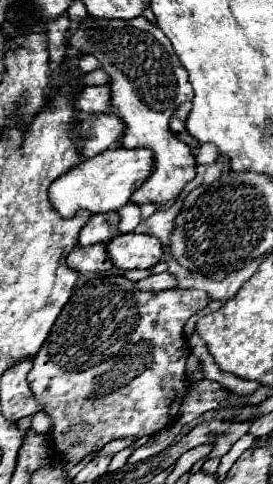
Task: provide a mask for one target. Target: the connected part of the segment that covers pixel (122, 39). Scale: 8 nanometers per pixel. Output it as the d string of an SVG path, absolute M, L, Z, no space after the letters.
M88 17L70 35L68 47L98 57L102 69L112 77L112 111L120 115L126 125L126 133L120 143L128 149L148 147L154 151L156 167L130 201L136 205L152 203L156 207L170 207L178 199L184 185L196 177L194 151L176 139L168 125L176 107L184 101L192 101L194 97L188 71L180 63L170 41L146 17L132 21L100 21Z

